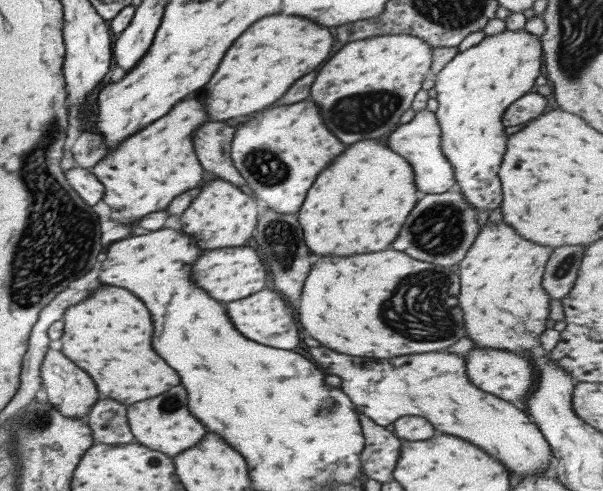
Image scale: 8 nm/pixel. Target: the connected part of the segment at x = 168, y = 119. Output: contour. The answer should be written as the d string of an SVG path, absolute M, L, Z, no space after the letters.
M180 100L180 104L176 104L168 114L164 114L162 118L142 128L140 134L136 132L128 136L126 140L118 142L112 150L107 150L108 154L105 154L100 162L92 167L92 174L96 176L98 182L102 183L104 194L101 199L110 208L110 214L108 214L110 221L116 220L120 226L130 228L142 216L156 210L164 210L172 198L194 188L200 182L204 170L192 148L191 134L194 128L202 124L204 120L206 120L204 110L200 108L196 100Z

